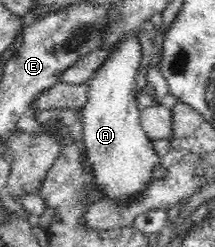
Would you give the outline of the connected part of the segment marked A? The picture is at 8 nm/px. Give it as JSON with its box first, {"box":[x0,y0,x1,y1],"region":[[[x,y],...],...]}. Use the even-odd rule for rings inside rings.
{"box":[80,34,160,203],"region":[[[133,34],[133,36],[125,37],[122,41],[119,41],[113,48],[111,48],[108,57],[105,59],[103,64],[99,65],[99,68],[91,75],[91,78],[86,82],[88,84],[88,99],[87,102],[83,105],[83,108],[80,110],[82,114],[82,128],[83,128],[83,140],[84,146],[86,146],[86,158],[89,164],[91,165],[91,171],[93,171],[93,184],[95,188],[102,189],[106,196],[105,199],[113,199],[115,203],[122,203],[126,201],[129,197],[138,197],[150,183],[151,172],[155,166],[160,165],[160,157],[153,149],[152,140],[149,140],[147,134],[143,130],[143,127],[140,123],[140,110],[137,107],[136,91],[135,86],[137,86],[137,72],[139,72],[139,64],[141,64],[141,58],[143,58],[143,50],[141,49],[141,44],[139,43],[138,34]]]}

